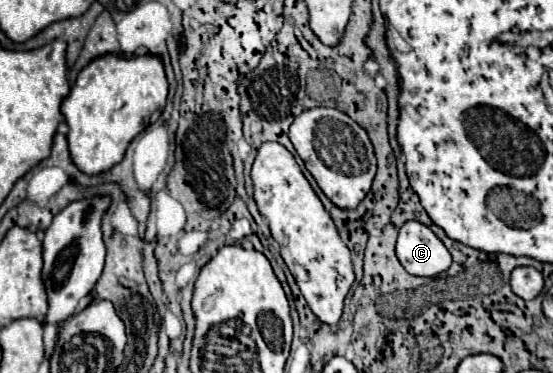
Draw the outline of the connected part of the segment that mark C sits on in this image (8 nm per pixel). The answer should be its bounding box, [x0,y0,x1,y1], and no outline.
[395,221,451,277]

